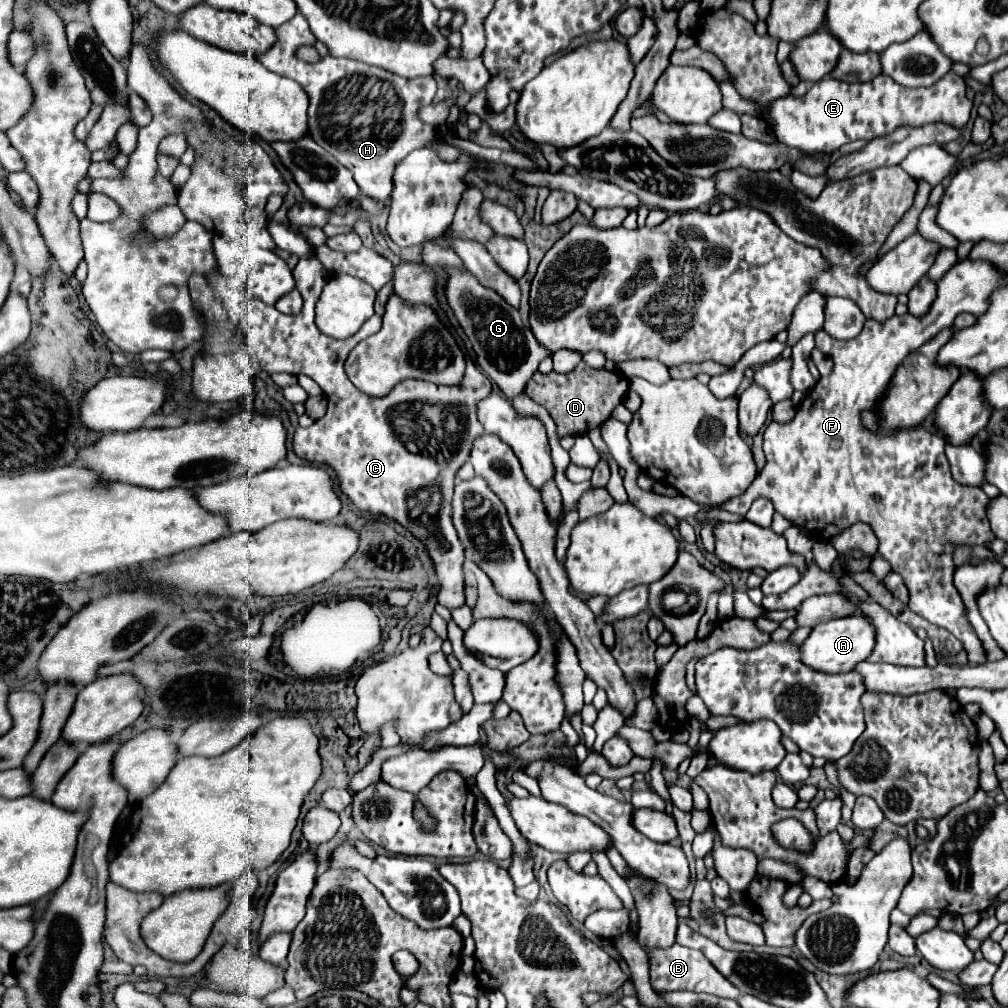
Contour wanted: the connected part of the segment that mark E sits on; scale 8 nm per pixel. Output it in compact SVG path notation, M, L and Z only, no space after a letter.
M948 72L938 84L930 88L904 88L890 76L876 76L870 82L840 82L840 80L822 80L812 84L802 98L780 98L772 102L770 112L766 114L768 124L774 126L776 138L796 148L804 154L824 152L832 154L846 142L854 140L872 140L894 132L898 126L924 126L928 122L946 122L956 128L964 128L970 112L972 100L966 98L966 84L962 76Z

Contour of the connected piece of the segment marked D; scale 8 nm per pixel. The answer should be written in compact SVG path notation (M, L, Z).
M580 362L568 374L536 372L526 384L526 394L548 410L548 414L558 426L560 438L568 434L572 436L586 434L588 430L602 426L610 418L612 410L624 400L628 390L630 390L630 380L624 374L618 374L616 370L608 370L608 368L594 370L584 362Z

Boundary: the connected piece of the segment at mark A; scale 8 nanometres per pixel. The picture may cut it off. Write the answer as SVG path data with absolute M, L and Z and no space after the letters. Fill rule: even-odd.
M852 614L852 616L818 624L802 646L802 662L812 670L820 670L828 674L850 672L856 668L858 662L870 656L874 644L876 644L876 628L874 624L870 624L870 618L864 614Z

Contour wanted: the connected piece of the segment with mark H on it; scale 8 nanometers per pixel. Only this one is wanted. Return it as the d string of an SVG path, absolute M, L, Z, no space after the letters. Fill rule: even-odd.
M296 12L292 20L288 20L286 24L276 28L276 42L274 42L272 48L268 48L262 54L250 54L250 56L254 60L258 60L260 64L264 64L264 68L268 68L270 72L292 78L304 88L304 92L310 96L308 132L310 132L312 140L316 144L320 144L322 148L326 148L326 152L330 152L342 166L350 168L350 172L354 174L354 180L360 186L362 194L372 196L374 200L386 200L390 196L390 192L392 192L394 168L412 150L434 148L438 152L438 156L442 156L442 160L446 160L446 162L458 158L458 150L452 148L452 146L440 146L438 140L436 140L434 128L426 126L416 116L418 108L420 108L420 102L422 102L422 106L426 106L426 104L432 102L432 98L436 94L434 76L422 76L422 78L406 80L404 76L394 76L392 72L386 72L386 70L382 70L378 66L368 66L368 64L362 64L362 62L356 62L356 60L350 60L350 58L326 56L318 64L308 64L308 62L296 60L294 58L296 48L302 46L302 44L312 44L314 40L316 38L308 28L306 18L302 18L300 12Z

